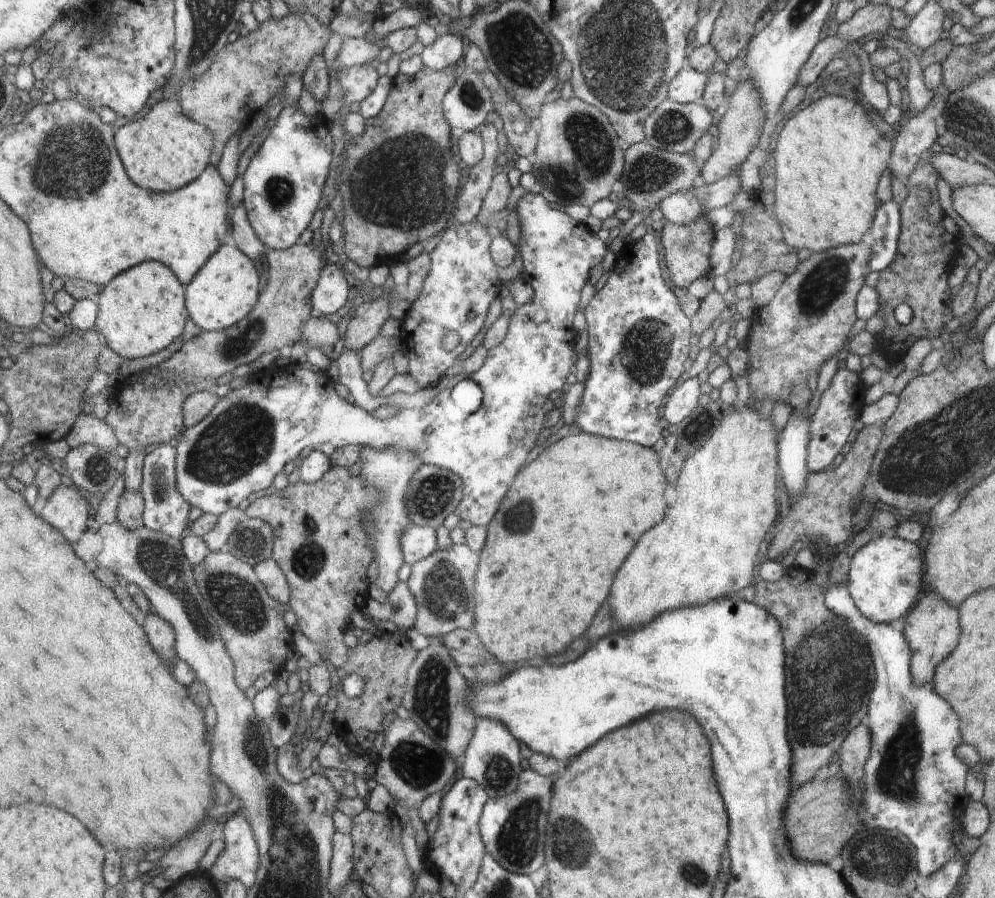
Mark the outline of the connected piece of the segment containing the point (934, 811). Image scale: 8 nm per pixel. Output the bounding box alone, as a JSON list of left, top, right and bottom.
[825,583,971,877]

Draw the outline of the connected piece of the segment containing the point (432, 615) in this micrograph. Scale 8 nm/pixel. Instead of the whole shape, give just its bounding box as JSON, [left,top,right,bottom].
[407,544,478,639]

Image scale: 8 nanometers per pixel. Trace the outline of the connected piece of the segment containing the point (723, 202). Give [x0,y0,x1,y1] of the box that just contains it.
[693,171,741,211]

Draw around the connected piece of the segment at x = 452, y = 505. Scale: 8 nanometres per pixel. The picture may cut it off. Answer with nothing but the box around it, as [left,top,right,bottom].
[406,463,463,530]

